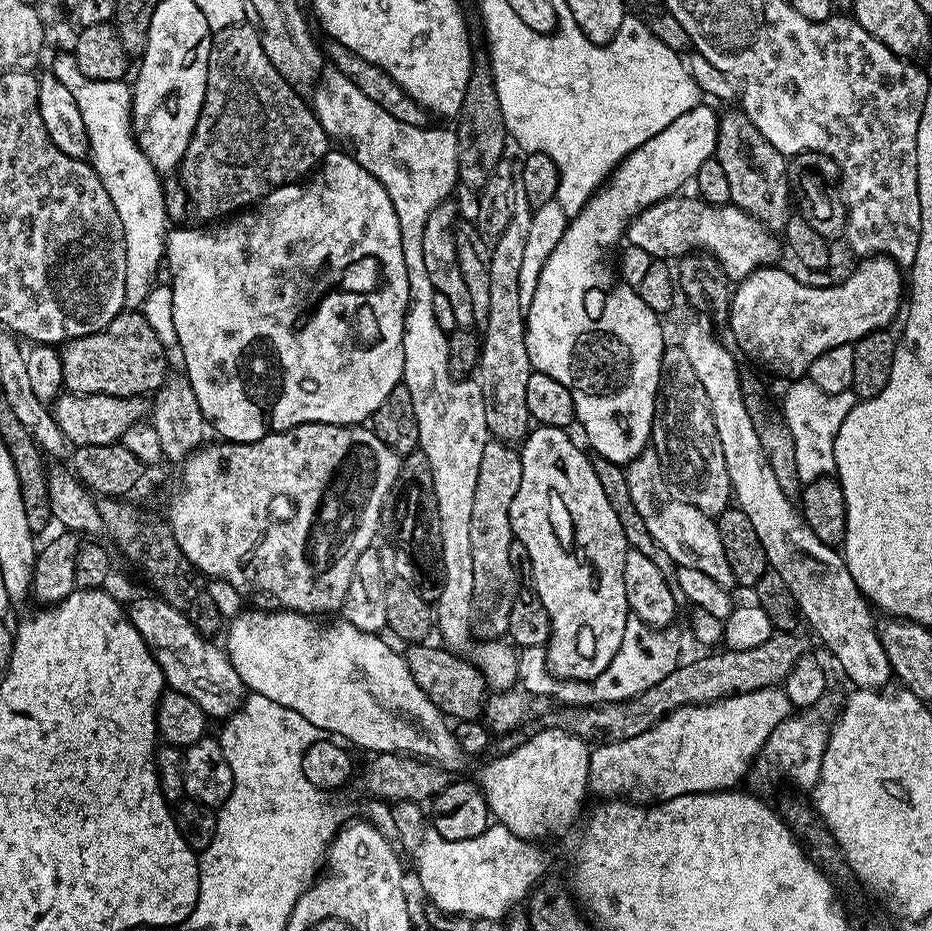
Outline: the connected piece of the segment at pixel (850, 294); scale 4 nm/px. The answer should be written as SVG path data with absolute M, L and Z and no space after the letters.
M869 256L857 264L860 265L845 278L844 284L832 284L824 289L795 280L790 273L783 272L780 266L765 266L754 270L735 285L726 308L728 328L736 339L735 347L740 347L748 356L761 356L766 363L776 367L780 376L804 378L818 354L834 350L834 346L853 345L866 334L887 329L888 323L902 312L902 301L906 296L905 283L903 286L900 282L902 270L888 256Z

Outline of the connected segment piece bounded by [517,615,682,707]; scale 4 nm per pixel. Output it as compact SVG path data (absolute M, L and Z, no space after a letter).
M629 615L628 620L626 622L626 629L625 633L622 634L622 643L620 646L618 646L618 651L616 654L614 654L614 658L611 659L610 665L607 666L606 670L602 672L602 674L598 674L598 678L592 679L592 680L564 680L560 677L555 677L550 672L548 668L548 662L547 662L547 649L545 647L534 647L534 648L523 648L519 651L518 657L517 657L517 671L518 671L518 678L521 684L521 687L525 688L528 693L530 693L532 696L535 696L539 699L543 700L550 700L552 698L554 701L558 702L557 704L561 704L567 707L588 707L590 705L602 705L602 704L609 704L610 701L626 701L629 700L632 697L636 697L640 693L644 693L646 690L650 688L650 686L657 685L658 682L662 680L662 678L666 678L666 676L670 673L672 673L677 665L681 663L682 656L680 656L680 650L682 648L682 642L680 640L680 634L675 629L674 626L669 626L664 629L659 628L651 628L648 624L642 622L640 618L637 616Z

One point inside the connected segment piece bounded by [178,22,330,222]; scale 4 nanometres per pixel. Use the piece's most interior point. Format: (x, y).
(255, 133)

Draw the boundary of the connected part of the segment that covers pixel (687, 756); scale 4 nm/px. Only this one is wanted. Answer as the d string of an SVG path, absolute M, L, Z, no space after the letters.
M780 686L727 696L725 700L716 700L713 704L679 708L662 718L662 722L650 726L646 734L638 734L638 738L593 747L588 754L588 787L603 798L627 798L632 802L663 802L686 794L735 789L739 785L736 783L747 774L752 760L754 764L774 726L778 726L778 722L782 722L789 712L788 695Z

